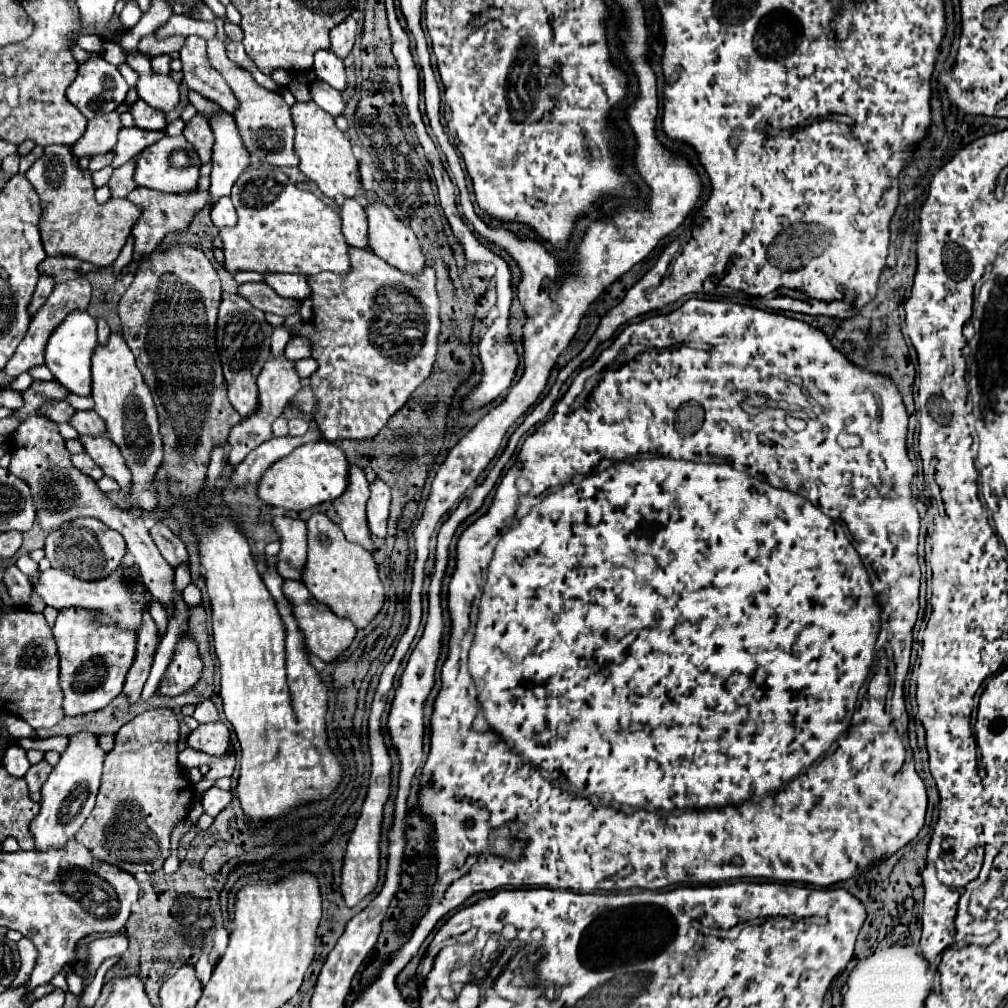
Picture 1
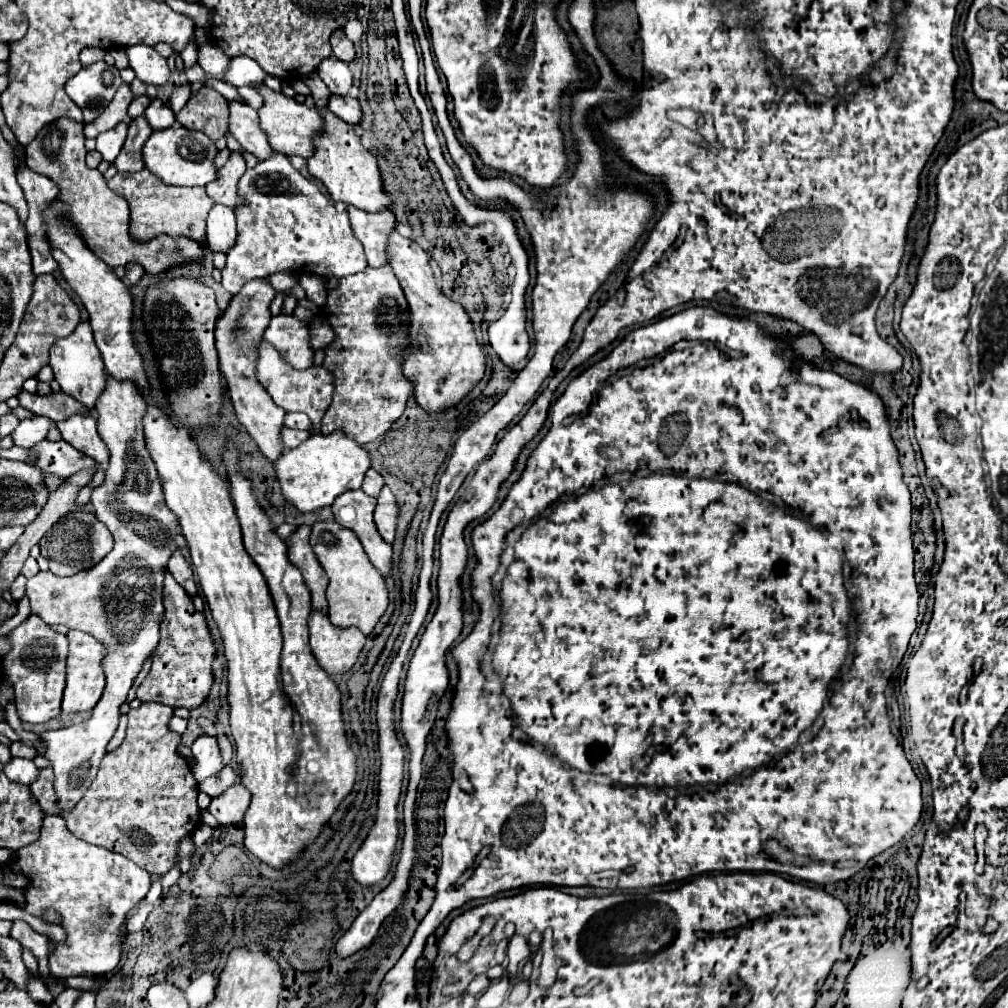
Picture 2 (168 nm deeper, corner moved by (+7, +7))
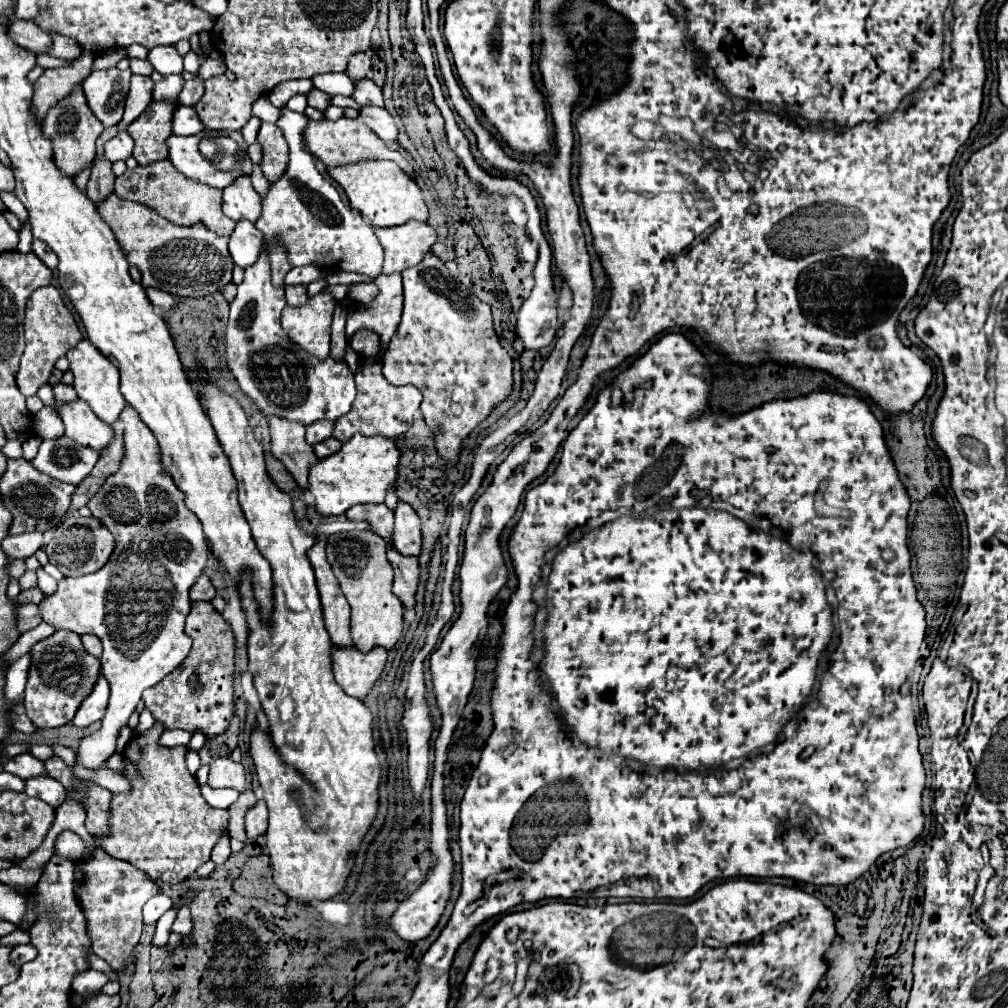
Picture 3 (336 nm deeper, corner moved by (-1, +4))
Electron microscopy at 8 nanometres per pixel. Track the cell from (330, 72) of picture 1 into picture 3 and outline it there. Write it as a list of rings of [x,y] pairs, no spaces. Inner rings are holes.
[[[362,78],[354,84],[354,92],[352,98],[358,104],[372,104],[372,106],[384,106],[382,102],[382,90],[368,78]]]

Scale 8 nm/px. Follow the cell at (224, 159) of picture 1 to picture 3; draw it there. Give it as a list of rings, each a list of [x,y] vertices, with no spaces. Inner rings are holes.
[[[240,176],[224,190],[222,210],[232,220],[258,220],[260,216],[260,196],[254,190],[250,176]]]

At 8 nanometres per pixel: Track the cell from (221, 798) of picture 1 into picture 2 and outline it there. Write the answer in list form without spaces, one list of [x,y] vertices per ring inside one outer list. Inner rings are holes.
[[[234,785],[220,797],[212,799],[208,811],[222,825],[240,825],[244,821],[248,805],[250,805],[250,791],[244,785]]]

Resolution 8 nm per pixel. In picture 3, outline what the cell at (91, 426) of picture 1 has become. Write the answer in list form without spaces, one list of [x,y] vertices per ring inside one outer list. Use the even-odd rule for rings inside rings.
[[[58,382],[58,384],[54,386],[54,404],[52,404],[52,410],[58,412],[58,408],[60,408],[62,404],[68,404],[68,402],[72,402],[72,400],[78,400],[74,388]]]

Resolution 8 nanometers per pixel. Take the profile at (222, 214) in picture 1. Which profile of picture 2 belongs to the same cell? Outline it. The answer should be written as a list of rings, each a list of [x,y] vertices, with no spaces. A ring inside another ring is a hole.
[[[214,205],[208,215],[206,243],[212,253],[228,253],[236,243],[236,215],[226,205]]]

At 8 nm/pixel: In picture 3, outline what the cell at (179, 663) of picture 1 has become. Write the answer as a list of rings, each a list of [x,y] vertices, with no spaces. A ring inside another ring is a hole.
[[[194,602],[186,616],[186,630],[192,638],[190,656],[170,676],[162,678],[162,684],[148,688],[142,696],[146,708],[166,728],[200,728],[208,738],[226,730],[232,718],[234,706],[234,634],[230,624],[212,608],[210,602]]]

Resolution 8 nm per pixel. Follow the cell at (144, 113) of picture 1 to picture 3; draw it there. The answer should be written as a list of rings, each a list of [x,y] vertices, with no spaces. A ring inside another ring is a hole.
[[[178,104],[172,116],[172,132],[180,136],[190,136],[198,134],[202,130],[202,122],[192,106],[182,106]]]

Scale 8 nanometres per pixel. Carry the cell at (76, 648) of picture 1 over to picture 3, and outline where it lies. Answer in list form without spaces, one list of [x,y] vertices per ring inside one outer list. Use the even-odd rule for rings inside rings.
[[[100,674],[90,696],[86,696],[86,700],[82,700],[72,724],[76,726],[88,726],[92,722],[98,722],[102,720],[104,716],[104,710],[108,706],[108,694],[110,694],[110,686],[108,686],[108,680]]]

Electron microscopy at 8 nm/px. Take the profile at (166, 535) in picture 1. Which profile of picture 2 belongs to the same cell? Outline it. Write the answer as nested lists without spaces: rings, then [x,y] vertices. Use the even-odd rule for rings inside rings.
[[[174,553],[174,557],[170,557],[168,561],[168,571],[170,575],[178,581],[178,585],[182,585],[182,589],[188,593],[188,595],[196,595],[198,589],[196,589],[196,583],[194,583],[194,573],[192,573],[192,567],[190,563],[182,557],[182,553]]]

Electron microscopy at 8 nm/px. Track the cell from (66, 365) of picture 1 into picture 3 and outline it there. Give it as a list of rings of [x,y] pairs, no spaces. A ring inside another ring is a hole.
[[[86,338],[78,342],[74,348],[70,348],[66,358],[70,360],[70,370],[74,374],[74,388],[78,398],[84,400],[98,414],[100,420],[104,420],[106,424],[114,424],[122,408],[126,406],[124,396],[118,390],[118,368],[110,360],[106,360],[106,356],[102,356],[102,352],[98,352],[94,344],[90,344],[90,340]]]

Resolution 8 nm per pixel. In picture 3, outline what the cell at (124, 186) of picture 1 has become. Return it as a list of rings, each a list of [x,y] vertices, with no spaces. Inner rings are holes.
[[[152,102],[126,132],[134,138],[134,158],[140,166],[168,158],[166,138],[172,134],[172,112],[176,102]]]

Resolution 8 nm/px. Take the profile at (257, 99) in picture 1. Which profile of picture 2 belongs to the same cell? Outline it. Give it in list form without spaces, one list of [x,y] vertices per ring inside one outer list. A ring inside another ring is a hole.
[[[266,85],[258,87],[258,91],[264,95],[264,107],[258,109],[260,123],[262,123],[262,129],[266,131],[266,135],[270,139],[272,149],[278,151],[278,153],[286,153],[288,157],[290,155],[300,155],[304,159],[312,157],[312,153],[314,153],[314,143],[312,141],[324,129],[322,113],[318,109],[310,109],[302,103],[296,103],[296,99],[290,99],[282,93],[276,93],[276,91],[268,89]]]

